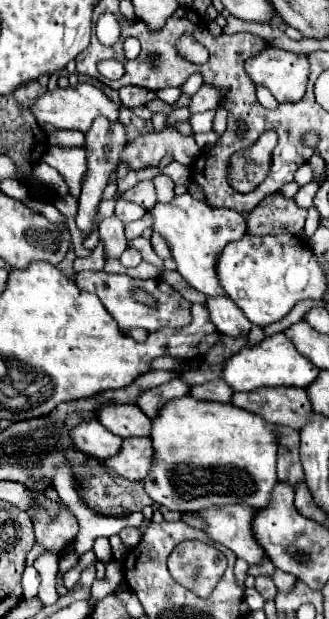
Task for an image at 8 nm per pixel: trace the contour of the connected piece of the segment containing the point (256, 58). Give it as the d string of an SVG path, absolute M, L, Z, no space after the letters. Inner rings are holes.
M264 48L246 62L246 74L256 86L268 86L278 102L296 102L306 92L308 60L278 48Z

